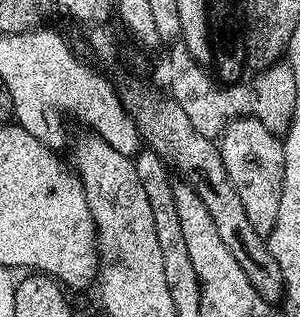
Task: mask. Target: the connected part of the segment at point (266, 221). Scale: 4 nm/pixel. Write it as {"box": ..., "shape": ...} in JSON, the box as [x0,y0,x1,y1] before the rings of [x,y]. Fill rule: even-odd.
{"box":[218,117,283,239],"shape":[[[237,117],[225,124],[218,137],[218,144],[226,175],[234,191],[238,191],[238,199],[242,199],[246,219],[250,219],[250,224],[260,237],[267,239],[278,220],[278,203],[282,203],[283,140],[253,117]]]}

